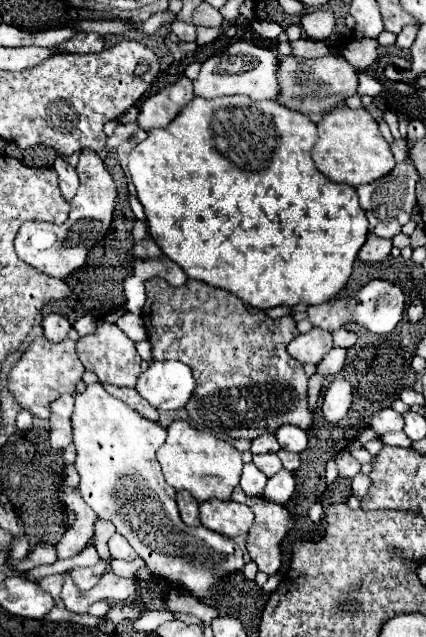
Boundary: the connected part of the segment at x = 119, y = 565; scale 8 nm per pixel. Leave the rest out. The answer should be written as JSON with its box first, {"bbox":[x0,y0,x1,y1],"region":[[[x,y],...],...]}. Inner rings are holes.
{"bbox":[111,559,142,578],"region":[[[114,559],[111,563],[113,572],[122,578],[134,577],[140,564],[142,564],[142,560],[138,560],[138,562],[127,562],[125,560]]]}

